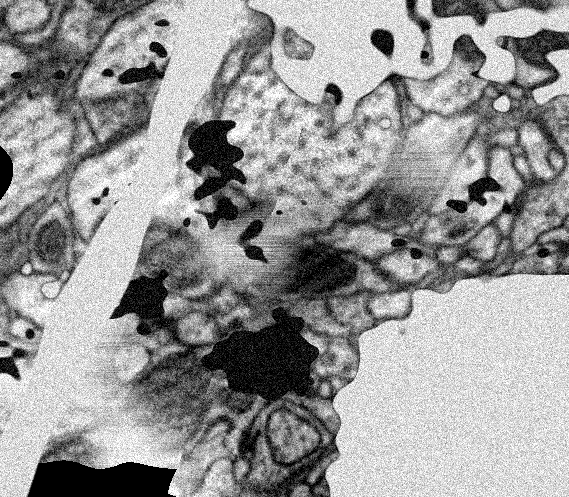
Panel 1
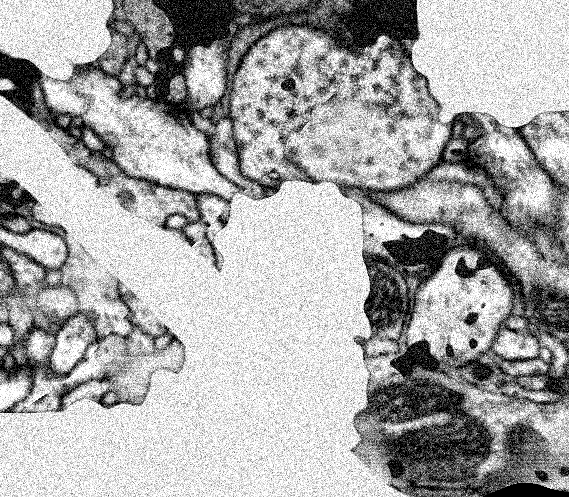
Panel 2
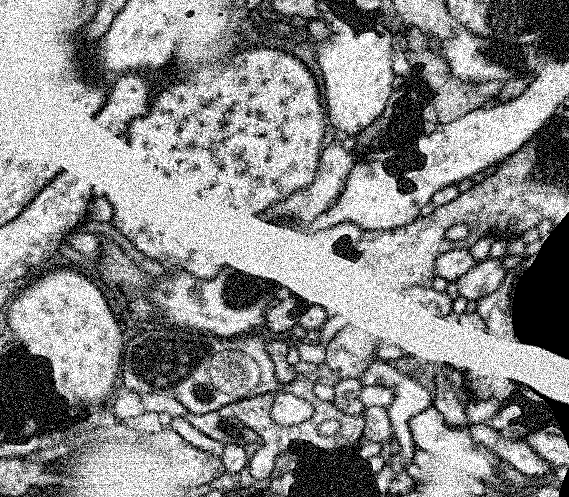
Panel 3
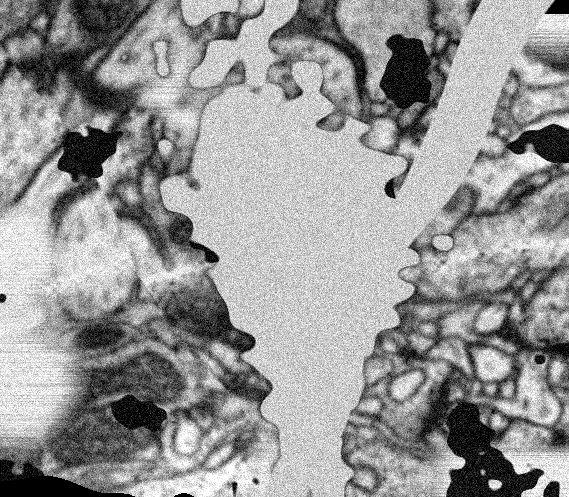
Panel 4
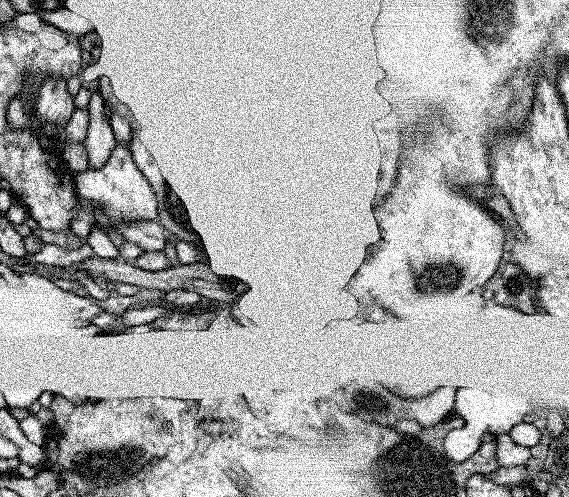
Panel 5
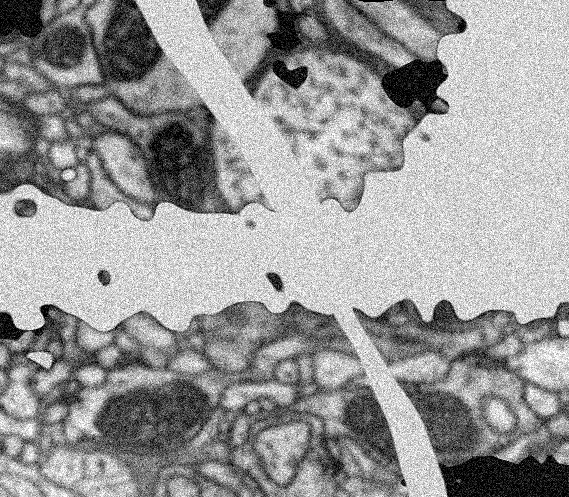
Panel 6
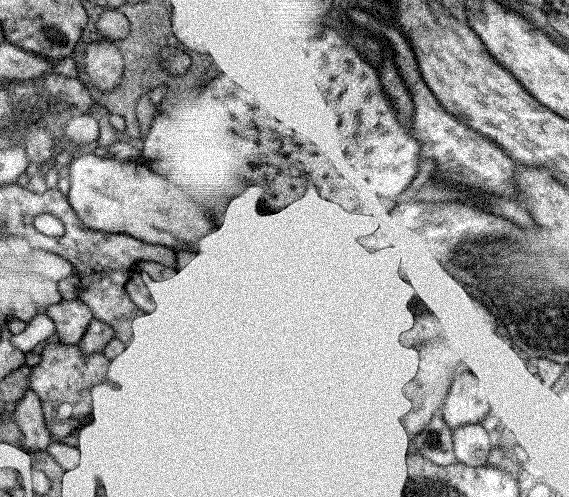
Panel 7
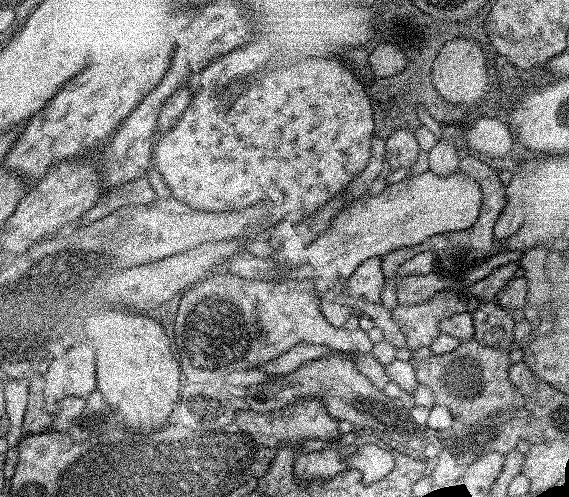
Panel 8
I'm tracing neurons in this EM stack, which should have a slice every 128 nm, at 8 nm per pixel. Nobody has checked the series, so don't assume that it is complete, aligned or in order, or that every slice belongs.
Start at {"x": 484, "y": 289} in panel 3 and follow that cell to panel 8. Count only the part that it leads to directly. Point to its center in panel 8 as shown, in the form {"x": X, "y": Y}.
{"x": 513, "y": 295}

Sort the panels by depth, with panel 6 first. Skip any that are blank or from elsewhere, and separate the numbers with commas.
6, 1, 5, 4, 3, 2, 7, 8

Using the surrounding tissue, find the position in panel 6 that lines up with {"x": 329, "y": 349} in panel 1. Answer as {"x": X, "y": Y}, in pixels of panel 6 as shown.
{"x": 254, "y": 362}

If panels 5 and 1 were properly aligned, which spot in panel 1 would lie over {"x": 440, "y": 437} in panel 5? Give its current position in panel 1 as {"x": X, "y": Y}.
{"x": 149, "y": 356}

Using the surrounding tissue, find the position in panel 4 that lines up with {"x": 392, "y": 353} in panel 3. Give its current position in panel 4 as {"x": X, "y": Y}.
{"x": 462, "y": 304}

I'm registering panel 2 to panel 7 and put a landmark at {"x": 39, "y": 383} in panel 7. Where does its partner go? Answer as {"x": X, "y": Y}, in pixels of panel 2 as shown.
{"x": 20, "y": 378}

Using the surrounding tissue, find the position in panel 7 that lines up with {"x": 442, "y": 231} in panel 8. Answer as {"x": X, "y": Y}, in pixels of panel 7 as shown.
{"x": 119, "y": 232}

